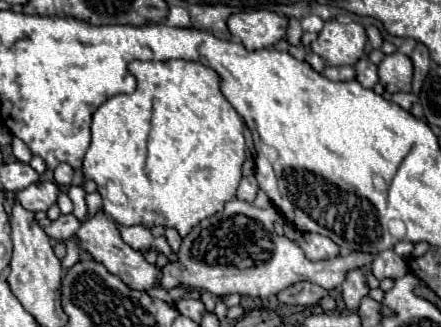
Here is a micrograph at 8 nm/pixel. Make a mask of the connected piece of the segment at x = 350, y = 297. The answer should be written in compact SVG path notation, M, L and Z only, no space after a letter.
M351 270L343 282L343 302L349 310L357 310L359 302L369 294L367 278L363 270Z

